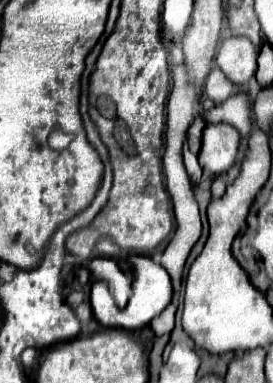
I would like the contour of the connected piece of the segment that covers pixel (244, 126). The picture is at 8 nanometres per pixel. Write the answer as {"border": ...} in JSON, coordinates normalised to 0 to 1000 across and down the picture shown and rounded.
{"border":[[[857,245],[850,256],[835,256],[828,266],[799,272],[777,287],[733,287],[733,298],[747,298],[747,308],[769,324],[791,319],[828,319],[842,329],[857,329],[879,345],[886,366],[908,366],[916,350],[916,298],[923,298],[923,272],[908,261],[901,245]]]}

